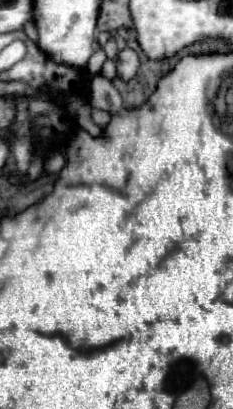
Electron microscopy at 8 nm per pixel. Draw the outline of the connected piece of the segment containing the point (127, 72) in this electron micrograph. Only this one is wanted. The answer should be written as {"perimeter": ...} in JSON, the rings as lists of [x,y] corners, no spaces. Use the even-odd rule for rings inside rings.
{"perimeter":[[[129,47],[119,51],[119,55],[117,55],[117,77],[127,83],[137,75],[137,69],[139,69],[137,53]]]}

